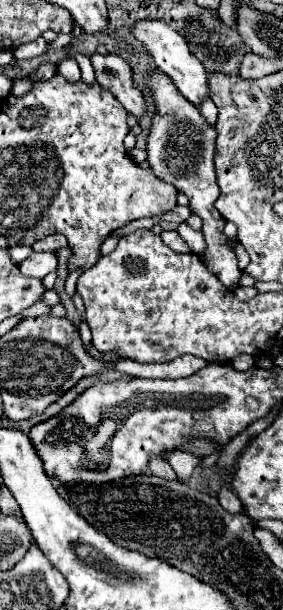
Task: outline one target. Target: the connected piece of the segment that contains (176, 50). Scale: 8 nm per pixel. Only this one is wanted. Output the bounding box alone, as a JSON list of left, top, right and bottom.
[132,19,210,108]

